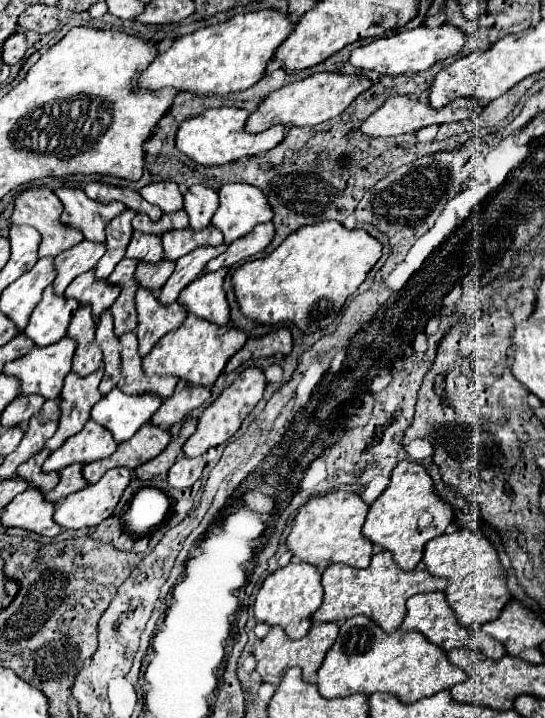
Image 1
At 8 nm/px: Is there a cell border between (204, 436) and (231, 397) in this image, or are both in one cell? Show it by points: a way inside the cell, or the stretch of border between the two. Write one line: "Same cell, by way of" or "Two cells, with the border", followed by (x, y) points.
Same cell, by way of (220, 415)

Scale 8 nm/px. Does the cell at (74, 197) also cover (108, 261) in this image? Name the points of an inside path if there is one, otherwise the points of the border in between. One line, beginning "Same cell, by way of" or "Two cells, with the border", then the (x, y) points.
Two cells, with the border (105, 242), (105, 229), (106, 226), (110, 223), (110, 220), (112, 220), (112, 218), (115, 218), (118, 214), (121, 214), (125, 209), (127, 209)

